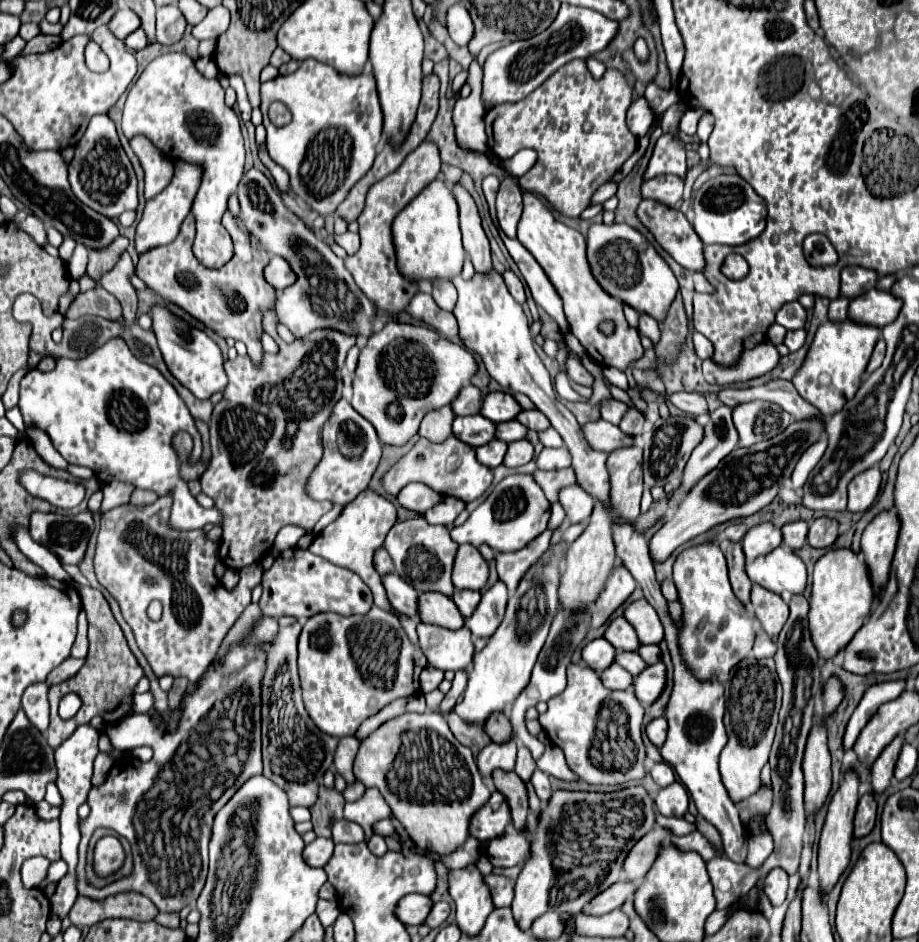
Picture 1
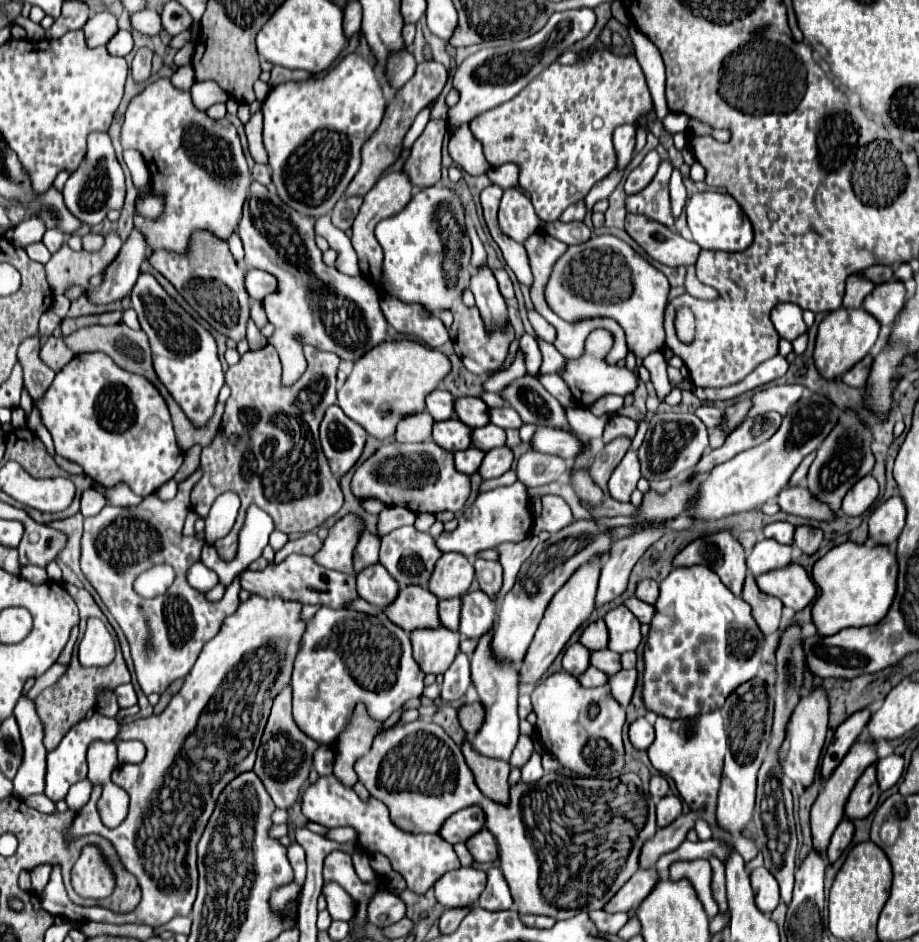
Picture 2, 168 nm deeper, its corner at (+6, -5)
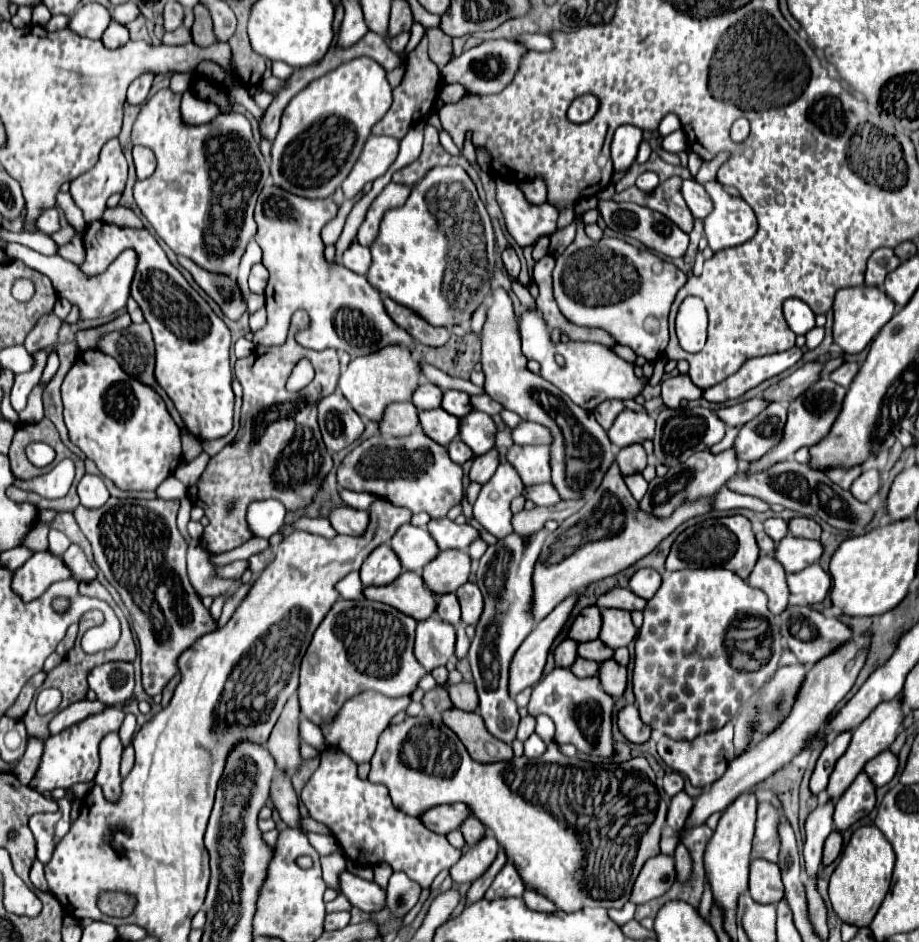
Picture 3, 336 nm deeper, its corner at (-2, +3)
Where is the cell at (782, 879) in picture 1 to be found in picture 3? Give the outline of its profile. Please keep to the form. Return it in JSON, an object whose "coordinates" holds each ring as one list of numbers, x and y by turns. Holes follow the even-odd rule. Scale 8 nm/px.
{"coordinates":[[752,860,748,890,752,898,760,904,778,904,784,898,778,864,766,860]]}

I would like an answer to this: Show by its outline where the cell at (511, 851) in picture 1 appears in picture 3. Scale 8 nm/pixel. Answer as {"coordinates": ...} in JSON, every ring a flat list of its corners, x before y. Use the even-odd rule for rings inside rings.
{"coordinates":[[468,816,466,822,460,826,468,846,474,846,478,844,478,838,482,838,482,834,486,834,486,826,476,818,476,816]]}

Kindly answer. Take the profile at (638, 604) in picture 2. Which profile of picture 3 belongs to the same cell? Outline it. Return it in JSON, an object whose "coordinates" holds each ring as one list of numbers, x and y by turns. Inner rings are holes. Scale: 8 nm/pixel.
{"coordinates":[[612,588,610,592,606,592,604,596,598,598,598,606,602,608,624,608,624,610,643,611,647,601,644,598,636,596,632,590,628,588]]}

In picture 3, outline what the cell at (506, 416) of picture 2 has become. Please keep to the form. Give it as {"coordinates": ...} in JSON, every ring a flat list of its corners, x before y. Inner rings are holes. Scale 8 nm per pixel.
{"coordinates":[[482,394,482,396,470,396,470,402,472,402,472,406,474,406,476,410,486,412,486,414,490,414,490,416,500,414,500,412,504,410,504,408,498,406,498,402,494,402,488,394]]}

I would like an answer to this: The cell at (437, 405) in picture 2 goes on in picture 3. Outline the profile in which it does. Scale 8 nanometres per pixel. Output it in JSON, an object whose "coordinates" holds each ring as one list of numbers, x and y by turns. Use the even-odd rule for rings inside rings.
{"coordinates":[[424,382,422,386,418,386,418,390,414,392,414,406,418,406,420,410,434,410,442,406,442,390,432,384,432,382]]}

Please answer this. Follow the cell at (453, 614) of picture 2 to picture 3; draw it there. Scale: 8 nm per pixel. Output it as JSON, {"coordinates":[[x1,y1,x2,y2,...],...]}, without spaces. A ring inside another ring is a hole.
{"coordinates":[[442,594,440,602,438,602,438,608,436,608,436,614,444,622,450,622,454,626,460,624,460,604,458,604,456,594]]}

